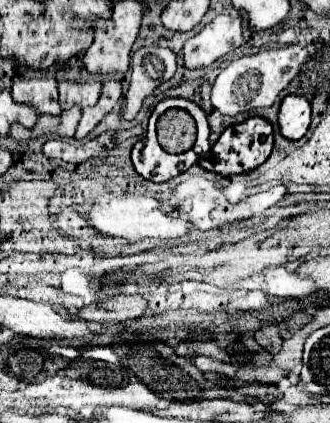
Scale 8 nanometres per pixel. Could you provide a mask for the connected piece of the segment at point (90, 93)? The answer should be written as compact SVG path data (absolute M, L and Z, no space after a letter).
M58 80L58 92L60 92L60 106L62 110L72 108L74 104L78 106L94 106L98 96L100 96L100 80L92 82L68 82L68 80Z

